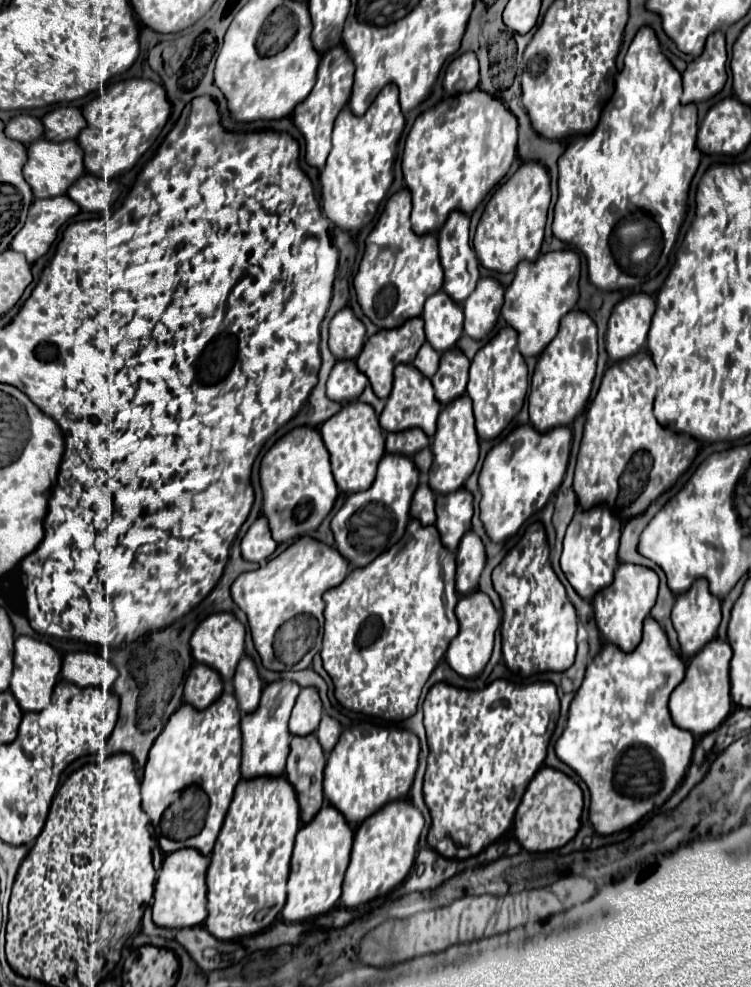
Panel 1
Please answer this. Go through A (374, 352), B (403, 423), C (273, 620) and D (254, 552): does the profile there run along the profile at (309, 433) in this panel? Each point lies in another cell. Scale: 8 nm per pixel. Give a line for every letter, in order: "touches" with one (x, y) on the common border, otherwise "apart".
A: apart
B: apart
C: touches (301, 536)
D: touches (269, 528)

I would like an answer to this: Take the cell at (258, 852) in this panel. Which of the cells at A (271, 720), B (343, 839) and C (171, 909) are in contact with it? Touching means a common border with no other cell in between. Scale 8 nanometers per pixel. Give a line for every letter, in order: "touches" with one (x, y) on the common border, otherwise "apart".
A: touches (263, 776)
B: touches (289, 870)
C: touches (206, 890)

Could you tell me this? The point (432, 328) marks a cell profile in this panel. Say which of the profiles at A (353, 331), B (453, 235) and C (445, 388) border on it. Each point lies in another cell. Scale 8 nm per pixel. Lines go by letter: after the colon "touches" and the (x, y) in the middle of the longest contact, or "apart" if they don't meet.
A: apart
B: touches (451, 297)
C: touches (448, 350)

